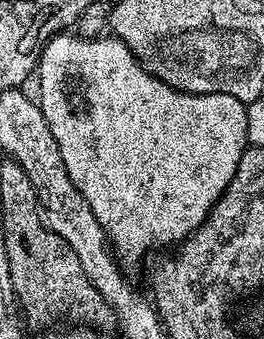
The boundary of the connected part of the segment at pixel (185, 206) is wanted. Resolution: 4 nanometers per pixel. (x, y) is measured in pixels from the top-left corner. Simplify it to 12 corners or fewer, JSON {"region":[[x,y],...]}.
{"region":[[56,34],[36,102],[115,256],[206,220],[247,104]]}

